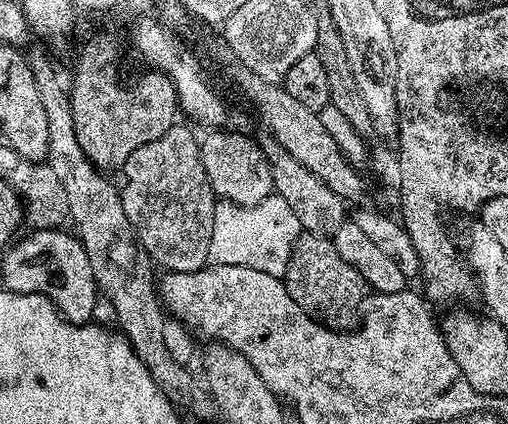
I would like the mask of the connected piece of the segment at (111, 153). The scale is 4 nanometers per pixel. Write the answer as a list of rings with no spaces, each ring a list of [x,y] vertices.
[[[111,34],[93,37],[82,49],[77,65],[81,70],[73,77],[73,85],[69,89],[71,115],[75,119],[75,135],[79,139],[79,147],[91,159],[91,163],[102,171],[120,170],[133,151],[144,144],[152,143],[169,131],[179,117],[179,102],[177,92],[171,83],[168,73],[145,71],[134,85],[124,85],[117,74],[117,60],[121,57],[121,49]]]

